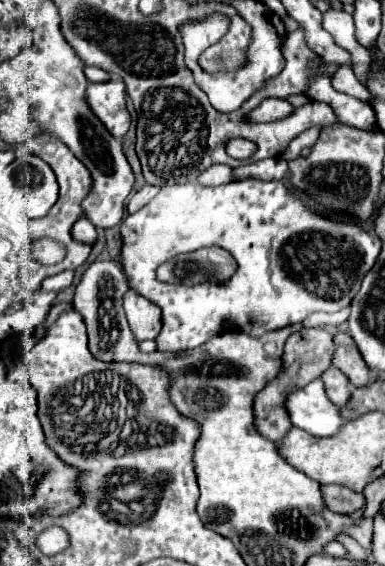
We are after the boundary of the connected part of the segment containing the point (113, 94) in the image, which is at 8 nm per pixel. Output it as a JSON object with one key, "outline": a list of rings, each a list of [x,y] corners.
{"outline":[[[122,80],[88,84],[86,102],[114,138],[122,138],[128,132],[130,114],[126,110],[126,92]]]}

